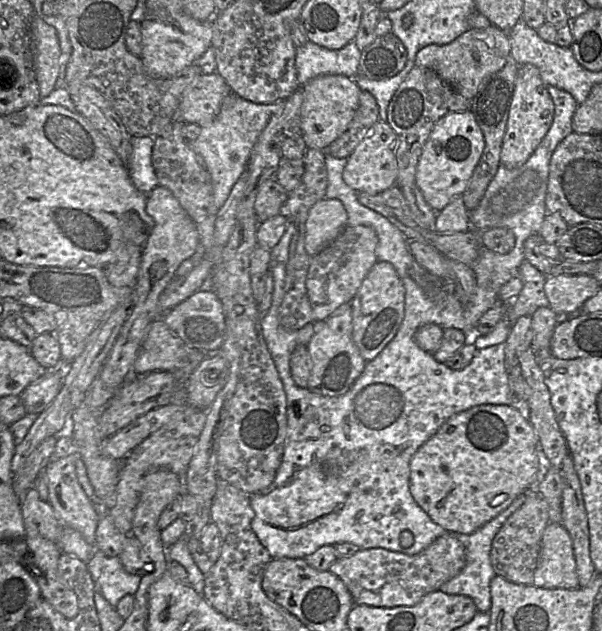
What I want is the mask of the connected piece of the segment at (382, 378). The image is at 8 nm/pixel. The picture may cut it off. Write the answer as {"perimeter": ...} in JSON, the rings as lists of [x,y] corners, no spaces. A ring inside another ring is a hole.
{"perimeter":[[[324,153],[325,166],[327,171],[327,187],[325,192],[326,199],[337,199],[341,201],[345,210],[347,212],[347,225],[356,226],[356,225],[366,225],[372,227],[378,237],[378,243],[375,250],[375,255],[377,261],[385,261],[393,265],[397,274],[399,275],[402,284],[405,289],[405,300],[404,300],[404,318],[392,340],[384,347],[384,349],[371,361],[366,362],[365,368],[360,374],[360,376],[355,380],[350,389],[340,396],[322,396],[315,394],[308,390],[307,388],[301,388],[296,385],[294,382],[291,371],[290,371],[290,356],[294,349],[298,345],[307,345],[313,336],[314,332],[317,329],[317,323],[309,323],[303,328],[298,330],[287,330],[283,328],[279,321],[279,311],[280,306],[284,296],[284,286],[285,286],[285,275],[286,275],[286,266],[288,261],[289,254],[289,245],[291,239],[294,235],[294,224],[287,220],[287,226],[285,232],[281,236],[278,243],[270,250],[270,261],[269,261],[269,271],[273,277],[273,292],[272,292],[272,301],[269,309],[266,313],[260,316],[260,327],[263,333],[265,343],[267,345],[268,351],[271,355],[271,358],[274,362],[274,365],[277,369],[283,388],[286,395],[286,416],[287,416],[287,430],[286,430],[286,439],[284,452],[282,456],[281,465],[276,473],[276,476],[269,487],[264,490],[261,490],[257,493],[250,495],[250,503],[254,511],[254,518],[251,522],[251,527],[261,544],[268,550],[272,558],[305,558],[306,556],[314,553],[320,547],[324,545],[337,545],[339,543],[351,543],[358,546],[360,549],[370,549],[370,548],[384,548],[394,552],[401,552],[408,555],[416,555],[426,549],[431,543],[433,543],[438,537],[441,537],[446,534],[451,534],[446,531],[443,527],[435,523],[428,514],[416,503],[414,500],[409,484],[410,484],[410,460],[415,452],[422,446],[429,438],[431,438],[440,426],[448,420],[452,415],[465,411],[475,406],[492,404],[492,405],[513,405],[514,396],[508,384],[508,374],[506,369],[505,362],[505,351],[506,351],[506,342],[500,343],[498,345],[489,346],[483,349],[477,349],[473,359],[470,364],[462,370],[453,370],[450,369],[445,363],[438,362],[433,353],[422,350],[415,342],[414,335],[419,327],[427,323],[434,323],[445,328],[456,328],[463,331],[467,338],[466,344],[474,344],[475,338],[480,334],[478,331],[472,332],[470,327],[465,327],[465,321],[459,320],[460,314],[458,310],[463,310],[465,305],[459,305],[459,300],[455,296],[453,290],[446,292],[446,297],[441,299],[438,302],[431,300],[424,291],[419,287],[419,285],[410,277],[409,269],[413,264],[417,264],[417,261],[411,255],[408,249],[408,240],[404,237],[403,233],[395,227],[387,218],[377,213],[376,211],[367,208],[362,205],[357,199],[357,192],[351,189],[343,180],[343,170],[346,166],[347,159],[345,158],[335,158],[329,154]],[[403,531],[410,531],[413,534],[414,542],[410,547],[402,547],[400,544],[400,534]]]}

